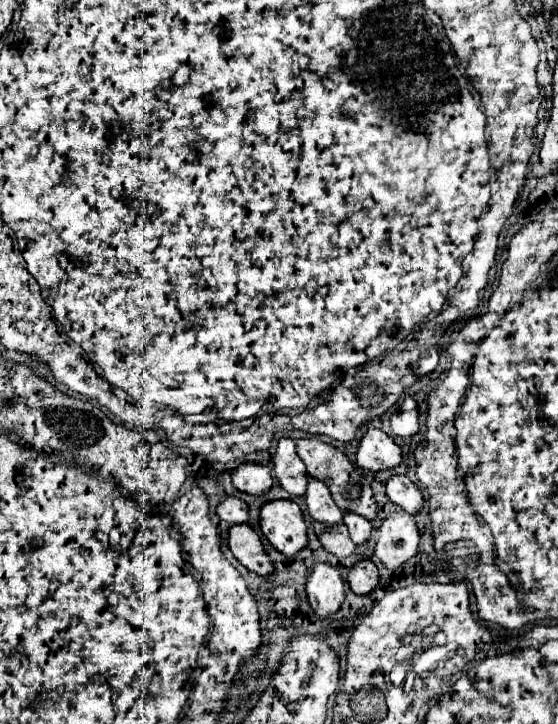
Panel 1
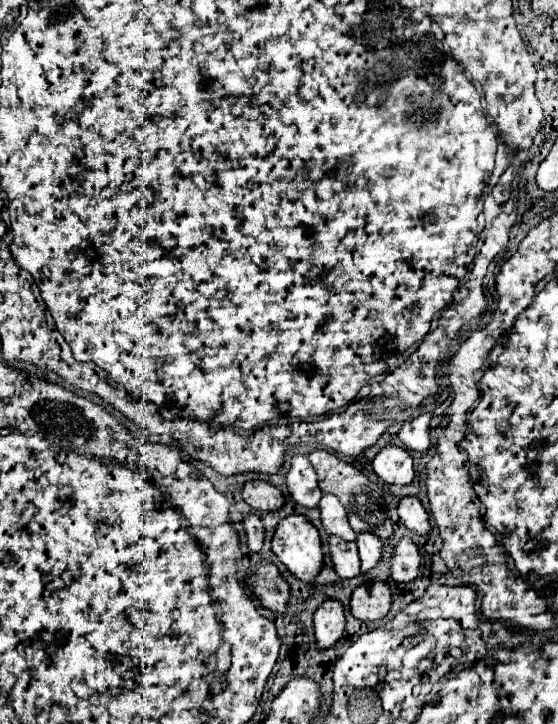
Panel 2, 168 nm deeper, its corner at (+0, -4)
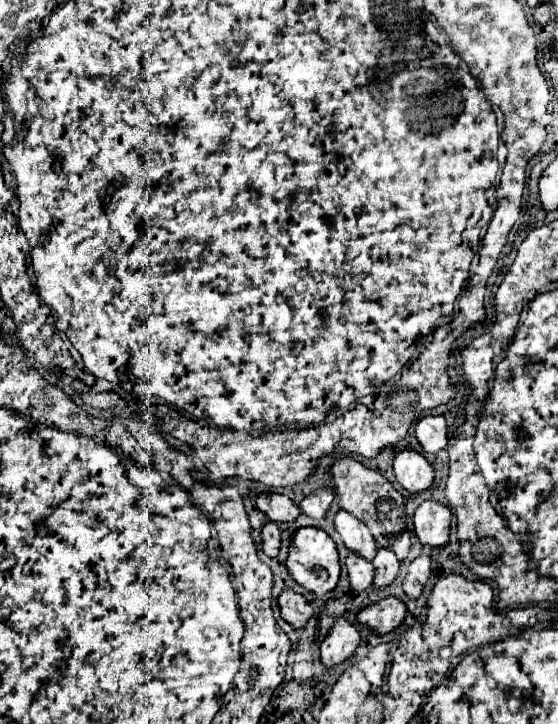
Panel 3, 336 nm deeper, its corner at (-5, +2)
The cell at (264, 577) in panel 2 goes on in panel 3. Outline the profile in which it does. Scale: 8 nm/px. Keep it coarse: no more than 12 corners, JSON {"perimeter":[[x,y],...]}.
{"perimeter":[[293,589],[277,597],[281,617],[295,629],[305,627],[313,609]]}

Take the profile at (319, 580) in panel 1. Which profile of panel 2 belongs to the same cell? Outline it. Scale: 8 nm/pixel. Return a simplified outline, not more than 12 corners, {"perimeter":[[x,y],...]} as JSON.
{"perimeter":[[324,601],[314,613],[316,647],[334,647],[346,627],[342,605]]}

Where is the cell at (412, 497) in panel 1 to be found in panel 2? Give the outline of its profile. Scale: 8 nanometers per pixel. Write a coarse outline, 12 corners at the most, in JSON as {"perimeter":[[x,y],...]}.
{"perimeter":[[402,497],[400,521],[418,535],[432,531],[430,515],[416,497]]}

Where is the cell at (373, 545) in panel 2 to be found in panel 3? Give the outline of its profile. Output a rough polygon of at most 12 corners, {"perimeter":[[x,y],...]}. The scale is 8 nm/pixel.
{"perimeter":[[379,547],[373,559],[377,587],[385,587],[399,571],[393,549]]}

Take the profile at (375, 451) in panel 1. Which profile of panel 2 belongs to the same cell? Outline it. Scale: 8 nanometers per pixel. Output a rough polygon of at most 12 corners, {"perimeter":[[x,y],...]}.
{"perimeter":[[384,447],[372,461],[390,485],[410,485],[414,463],[406,449]]}

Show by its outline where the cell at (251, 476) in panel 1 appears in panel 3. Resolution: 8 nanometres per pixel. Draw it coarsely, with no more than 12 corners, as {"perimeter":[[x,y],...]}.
{"perimeter":[[259,493],[271,521],[293,521],[301,509],[281,493]]}

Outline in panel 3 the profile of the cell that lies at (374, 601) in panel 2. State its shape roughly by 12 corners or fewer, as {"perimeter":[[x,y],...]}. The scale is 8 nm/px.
{"perimeter":[[385,597],[359,611],[357,621],[377,633],[401,625],[407,609]]}

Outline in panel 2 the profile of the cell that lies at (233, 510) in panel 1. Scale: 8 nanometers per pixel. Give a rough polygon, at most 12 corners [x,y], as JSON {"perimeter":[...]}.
{"perimeter":[[248,515],[244,529],[250,551],[262,549],[266,531],[260,517]]}

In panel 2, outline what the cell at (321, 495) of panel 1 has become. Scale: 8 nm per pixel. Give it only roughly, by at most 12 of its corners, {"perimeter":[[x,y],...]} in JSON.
{"perimeter":[[322,495],[318,509],[328,535],[356,541],[348,513],[334,495]]}

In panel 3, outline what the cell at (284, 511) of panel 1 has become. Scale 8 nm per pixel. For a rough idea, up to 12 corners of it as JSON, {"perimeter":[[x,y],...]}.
{"perimeter":[[299,527],[287,569],[315,595],[339,581],[335,541]]}

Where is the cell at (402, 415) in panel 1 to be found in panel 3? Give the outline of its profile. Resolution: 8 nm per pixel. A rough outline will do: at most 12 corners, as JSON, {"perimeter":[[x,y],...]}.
{"perimeter":[[427,415],[415,427],[425,453],[447,447],[447,423]]}

